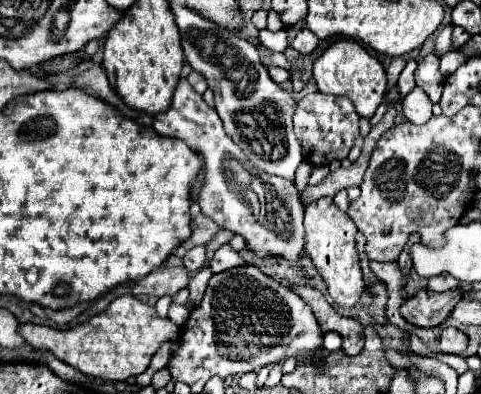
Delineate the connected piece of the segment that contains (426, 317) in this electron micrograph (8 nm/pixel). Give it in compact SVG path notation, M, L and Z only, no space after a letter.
M423 289L415 293L401 307L401 315L417 327L435 327L435 325L441 325L443 319L449 317L453 307L461 299L463 299L461 289L451 289L447 293L435 293L435 291Z

